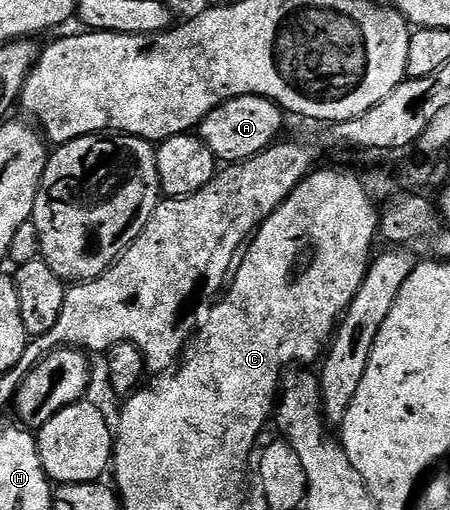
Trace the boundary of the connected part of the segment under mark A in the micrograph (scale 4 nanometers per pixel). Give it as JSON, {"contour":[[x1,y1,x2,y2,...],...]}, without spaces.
{"contour":[[243,94,226,100,210,111,199,124,198,136,221,163,244,162,267,150,283,135,280,133,284,130,284,118,286,119,285,111,270,99]]}

